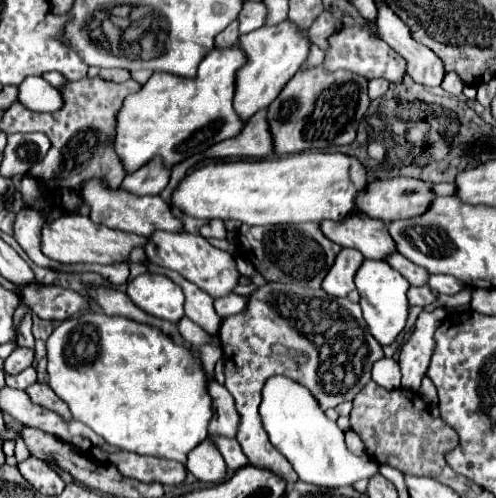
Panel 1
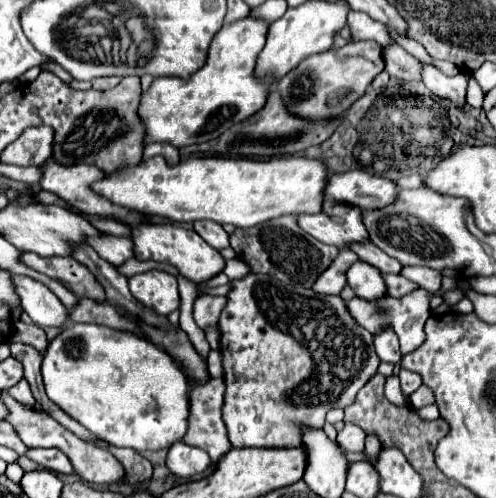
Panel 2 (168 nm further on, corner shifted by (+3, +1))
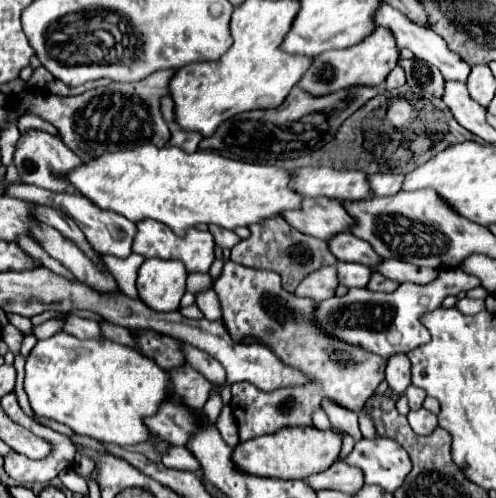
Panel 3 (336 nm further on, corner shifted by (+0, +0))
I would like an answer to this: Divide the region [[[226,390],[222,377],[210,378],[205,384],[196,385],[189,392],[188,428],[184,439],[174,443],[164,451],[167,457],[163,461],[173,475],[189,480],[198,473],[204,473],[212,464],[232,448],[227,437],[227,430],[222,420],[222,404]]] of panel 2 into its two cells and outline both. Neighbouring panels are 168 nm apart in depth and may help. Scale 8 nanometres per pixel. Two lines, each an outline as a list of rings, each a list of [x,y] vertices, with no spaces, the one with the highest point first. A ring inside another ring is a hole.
[[[217,377],[210,378],[205,384],[196,385],[196,387],[190,390],[188,395],[188,428],[182,442],[204,450],[206,454],[209,454],[213,464],[217,463],[232,448],[222,420],[222,404],[224,402],[225,390],[224,379]]]
[[[182,441],[174,443],[164,454],[167,454],[167,457],[164,457],[163,461],[169,471],[185,480],[189,480],[195,474],[204,473],[213,464],[204,450]]]

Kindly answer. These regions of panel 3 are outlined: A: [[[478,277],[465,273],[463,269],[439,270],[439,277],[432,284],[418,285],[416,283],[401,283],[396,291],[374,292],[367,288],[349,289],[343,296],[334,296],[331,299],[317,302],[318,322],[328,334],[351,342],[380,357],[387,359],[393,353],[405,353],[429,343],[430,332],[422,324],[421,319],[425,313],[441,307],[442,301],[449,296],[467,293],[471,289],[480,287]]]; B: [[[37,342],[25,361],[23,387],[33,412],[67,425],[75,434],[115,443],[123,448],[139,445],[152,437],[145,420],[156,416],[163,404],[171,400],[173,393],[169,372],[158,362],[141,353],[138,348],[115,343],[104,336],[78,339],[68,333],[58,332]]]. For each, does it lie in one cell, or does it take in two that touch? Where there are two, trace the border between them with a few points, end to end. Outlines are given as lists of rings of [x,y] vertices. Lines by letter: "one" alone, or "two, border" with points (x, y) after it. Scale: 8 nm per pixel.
A: one
B: one

